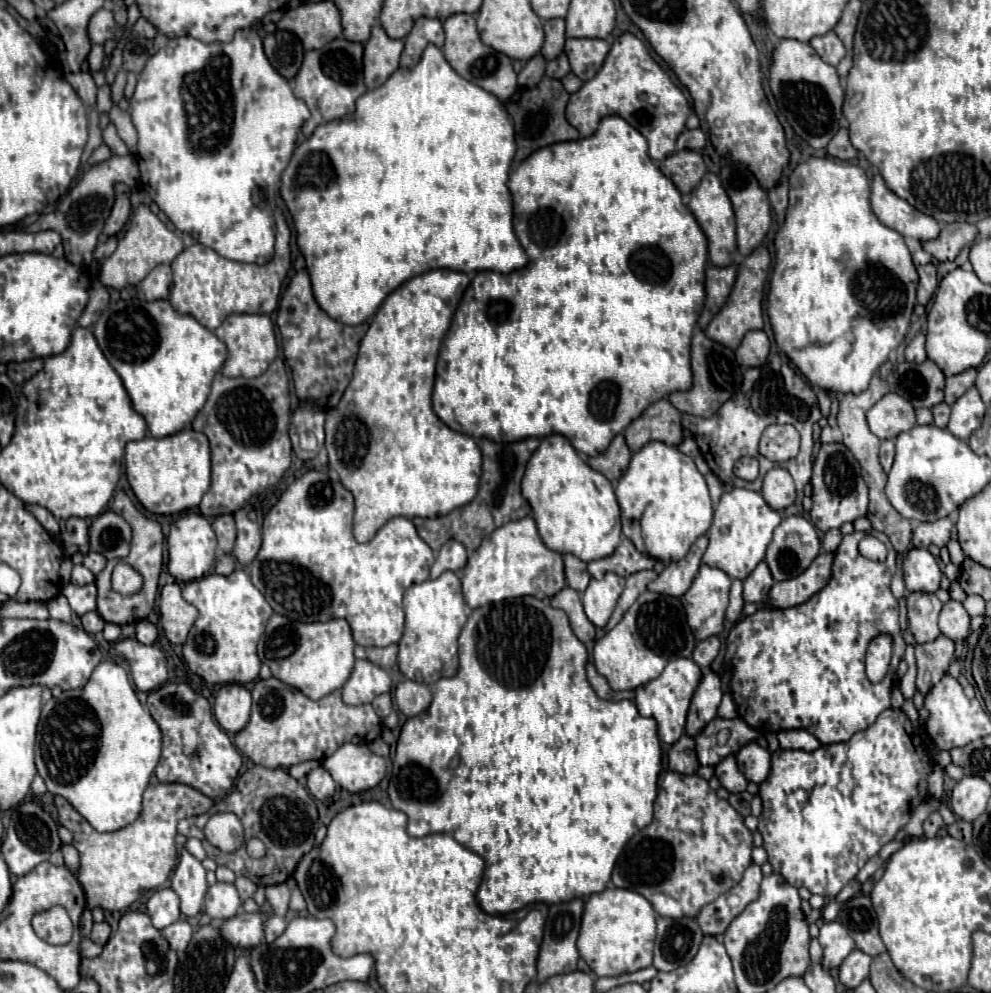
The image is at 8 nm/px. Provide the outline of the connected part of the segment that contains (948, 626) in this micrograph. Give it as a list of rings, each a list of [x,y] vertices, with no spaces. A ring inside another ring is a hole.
[[[947,602],[941,610],[941,616],[939,616],[939,628],[941,632],[951,638],[953,642],[963,642],[969,634],[971,634],[971,628],[969,628],[969,614],[967,610],[963,608],[961,602]]]

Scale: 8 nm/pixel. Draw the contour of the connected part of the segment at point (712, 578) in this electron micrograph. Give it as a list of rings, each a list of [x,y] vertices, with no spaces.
[[[701,564],[691,588],[681,596],[687,612],[687,624],[697,640],[705,640],[723,632],[729,586],[731,580],[723,570]]]

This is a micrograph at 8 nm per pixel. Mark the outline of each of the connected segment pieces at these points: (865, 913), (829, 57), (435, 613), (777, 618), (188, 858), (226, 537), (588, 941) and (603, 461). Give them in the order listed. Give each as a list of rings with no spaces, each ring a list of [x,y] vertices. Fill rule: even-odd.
[[[857,894],[849,898],[837,916],[837,920],[849,930],[857,948],[869,956],[879,956],[885,952],[885,944],[881,942],[877,930],[877,916],[867,894]]]
[[[831,30],[829,34],[825,34],[825,36],[813,38],[809,44],[811,44],[811,46],[815,48],[815,52],[817,52],[827,64],[831,64],[831,66],[837,66],[839,60],[845,58],[845,54],[847,54],[843,42],[837,38],[837,34],[835,34],[833,30]]]
[[[443,572],[435,580],[413,584],[403,598],[405,632],[399,642],[399,670],[415,682],[433,684],[447,662],[457,658],[457,638],[467,622],[461,580],[455,572]]]
[[[877,530],[853,532],[849,536],[843,536],[843,542],[835,552],[831,580],[821,592],[793,608],[771,608],[761,604],[755,614],[739,620],[731,628],[725,648],[725,666],[729,666],[731,670],[729,686],[739,718],[743,718],[759,732],[779,732],[795,728],[811,730],[811,734],[815,734],[821,744],[845,742],[847,738],[851,738],[851,734],[871,726],[871,722],[875,722],[875,718],[891,706],[893,676],[905,652],[905,640],[899,626],[899,604],[889,590],[889,582],[895,570],[897,554],[885,534]],[[865,534],[879,538],[887,546],[887,562],[873,562],[859,554],[857,544]],[[881,632],[893,636],[893,658],[889,674],[879,684],[871,684],[865,676],[865,650],[867,644]]]
[[[183,850],[179,856],[179,864],[171,876],[171,888],[181,898],[181,912],[185,916],[199,914],[209,886],[205,880],[203,864],[187,850]]]
[[[223,514],[211,520],[213,530],[217,534],[219,540],[219,550],[223,550],[225,554],[231,554],[233,544],[235,544],[235,520],[231,514]]]
[[[607,888],[585,902],[577,950],[595,976],[621,976],[651,966],[655,934],[655,910],[647,898],[633,890]]]
[[[617,434],[611,446],[603,454],[589,458],[589,464],[593,470],[599,470],[611,482],[617,482],[625,474],[629,460],[631,460],[631,450],[627,448],[623,434]]]

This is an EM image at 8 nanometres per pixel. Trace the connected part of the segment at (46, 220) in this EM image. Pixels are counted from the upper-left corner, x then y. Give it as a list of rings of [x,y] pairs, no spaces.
[[[113,156],[105,162],[93,164],[79,180],[79,184],[71,190],[71,194],[59,204],[59,210],[51,214],[43,214],[37,222],[33,222],[27,230],[29,232],[41,232],[41,230],[55,230],[63,238],[65,246],[65,258],[69,262],[75,262],[77,266],[89,266],[93,260],[93,250],[97,244],[97,236],[103,230],[103,224],[107,220],[107,206],[109,212],[115,202],[115,184],[135,184],[139,180],[139,168],[135,156]]]

